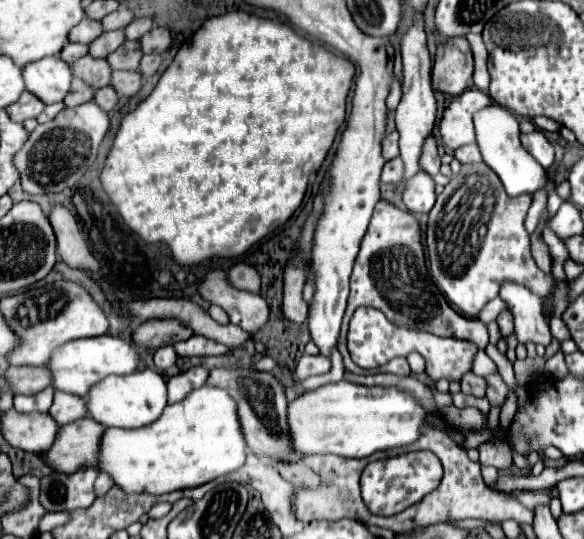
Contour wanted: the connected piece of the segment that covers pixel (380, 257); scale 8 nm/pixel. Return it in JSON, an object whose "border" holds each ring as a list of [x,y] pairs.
{"border":[[[384,200],[374,208],[366,236],[362,238],[360,254],[350,280],[350,298],[342,322],[338,350],[344,358],[344,368],[352,374],[370,374],[356,364],[352,364],[347,348],[348,320],[352,318],[358,306],[374,306],[382,310],[390,322],[398,326],[410,326],[418,330],[432,332],[436,336],[454,336],[460,340],[474,342],[478,348],[488,346],[488,328],[478,318],[466,318],[448,306],[442,292],[434,286],[424,258],[424,248],[420,242],[418,220]]]}

